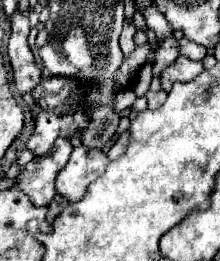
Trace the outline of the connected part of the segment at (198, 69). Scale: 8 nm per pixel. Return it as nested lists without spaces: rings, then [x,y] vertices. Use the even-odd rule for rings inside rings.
[[[180,56],[174,64],[170,64],[170,66],[166,66],[166,68],[162,70],[162,74],[160,74],[162,90],[164,90],[164,92],[170,92],[172,84],[174,84],[176,80],[182,80],[182,82],[192,80],[192,78],[196,78],[198,74],[202,74],[202,70],[204,70],[202,62],[194,62],[194,60],[186,58],[186,56]]]

